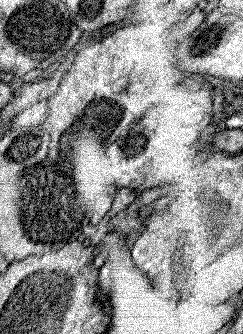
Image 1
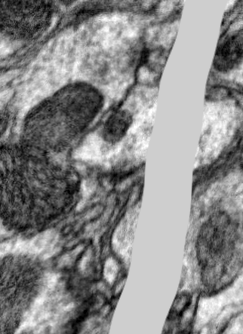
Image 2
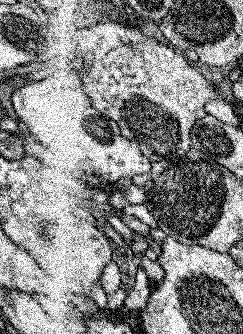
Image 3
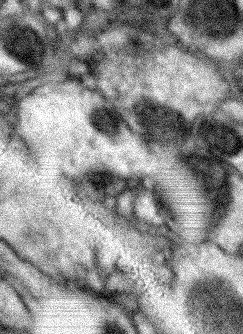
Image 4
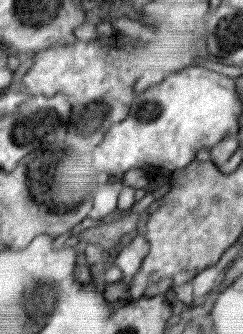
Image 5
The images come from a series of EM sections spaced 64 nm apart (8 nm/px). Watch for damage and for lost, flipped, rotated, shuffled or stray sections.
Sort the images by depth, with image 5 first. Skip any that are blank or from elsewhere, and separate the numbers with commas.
5, 4, 3, 2, 1

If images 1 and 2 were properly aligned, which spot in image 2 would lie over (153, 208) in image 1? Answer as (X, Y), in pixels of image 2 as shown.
(129, 194)

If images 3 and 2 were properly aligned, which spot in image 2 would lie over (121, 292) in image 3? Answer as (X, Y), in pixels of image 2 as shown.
(99, 281)

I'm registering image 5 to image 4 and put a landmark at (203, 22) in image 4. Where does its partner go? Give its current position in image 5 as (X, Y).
(48, 15)

